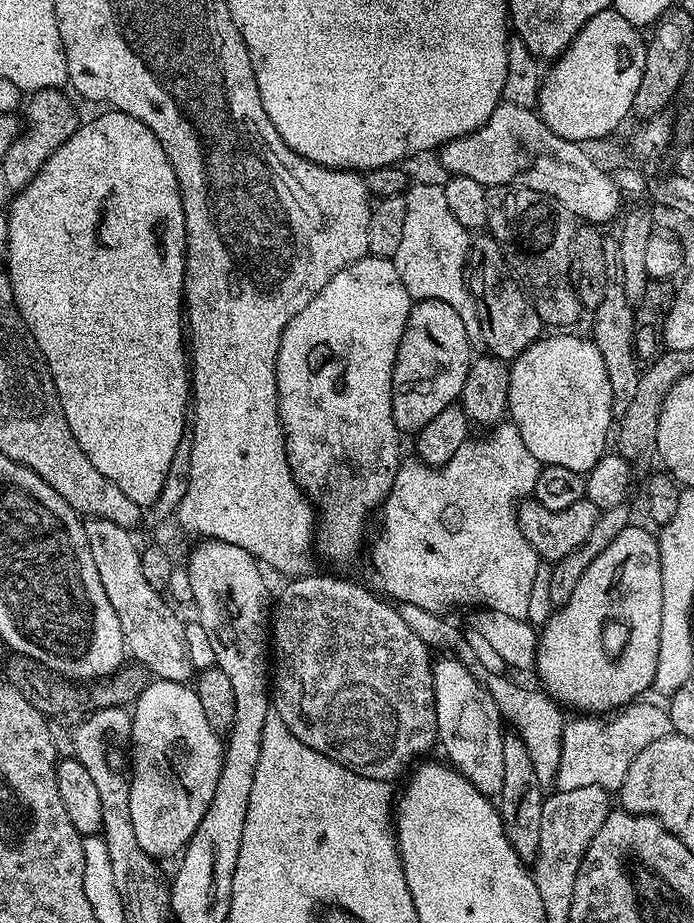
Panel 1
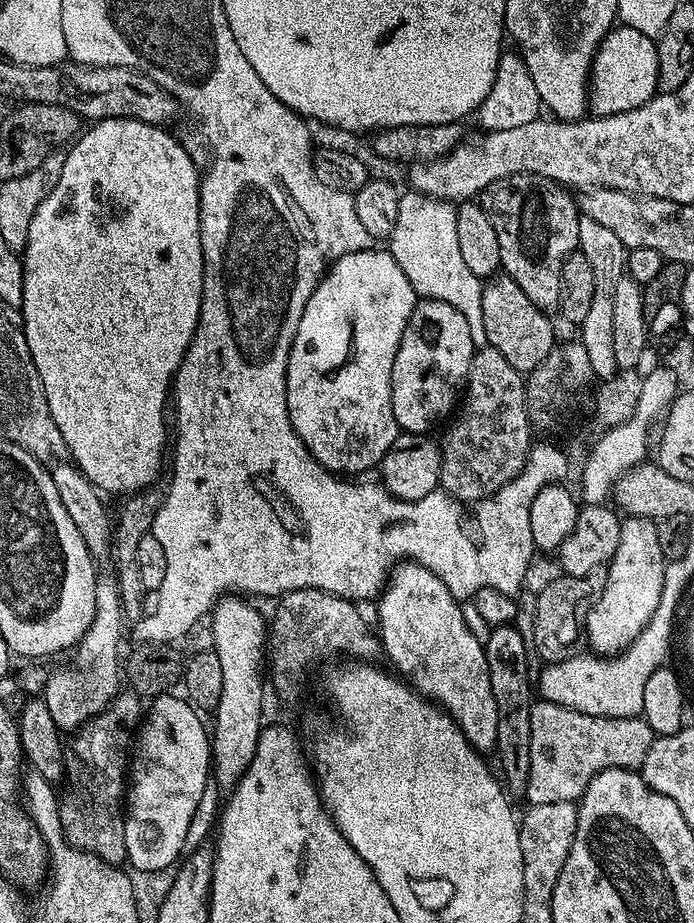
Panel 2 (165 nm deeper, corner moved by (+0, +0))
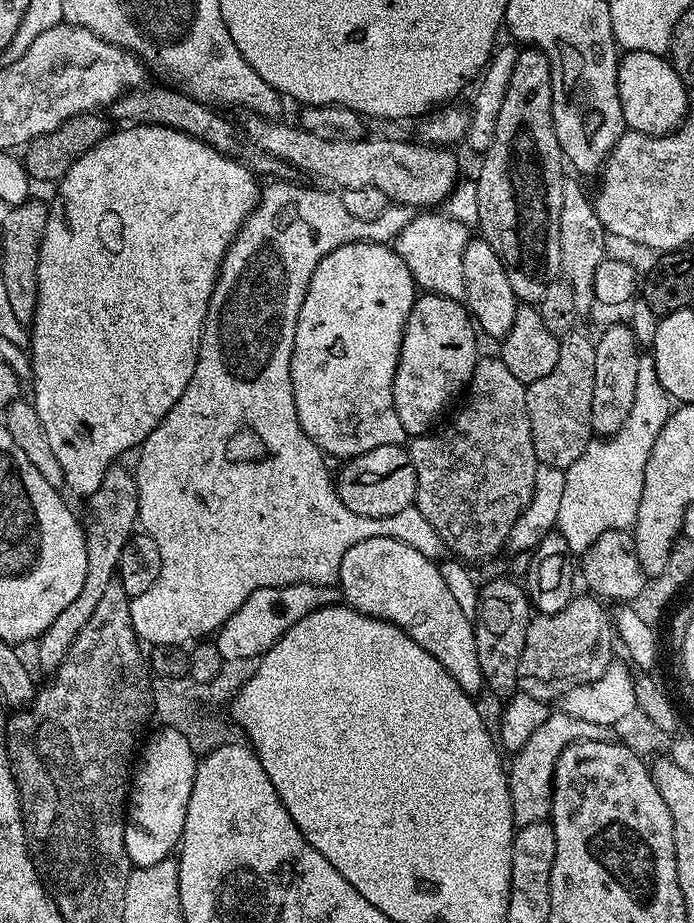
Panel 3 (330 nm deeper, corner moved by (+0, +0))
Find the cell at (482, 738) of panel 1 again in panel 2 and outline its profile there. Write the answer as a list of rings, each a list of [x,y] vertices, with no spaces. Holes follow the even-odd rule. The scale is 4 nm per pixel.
[[[415,562],[397,563],[378,597],[378,635],[383,653],[388,654],[393,664],[391,667],[421,696],[439,704],[477,752],[488,754],[495,749],[498,738],[498,706],[494,702],[494,690],[490,690],[490,670],[486,666],[484,646],[466,627],[461,605],[429,568]]]

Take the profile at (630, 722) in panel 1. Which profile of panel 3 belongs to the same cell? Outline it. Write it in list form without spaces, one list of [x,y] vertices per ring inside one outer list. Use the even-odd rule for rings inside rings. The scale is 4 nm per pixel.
[[[562,710],[553,711],[534,730],[534,735],[522,750],[511,757],[512,768],[507,769],[508,789],[512,803],[512,823],[516,828],[530,826],[534,822],[545,822],[552,811],[552,775],[556,769],[558,758],[566,746],[577,744],[580,740],[606,740],[610,732],[607,727],[594,722],[582,722],[582,718],[570,718]]]

